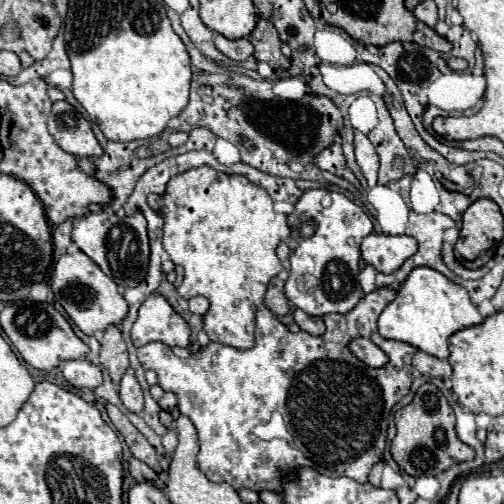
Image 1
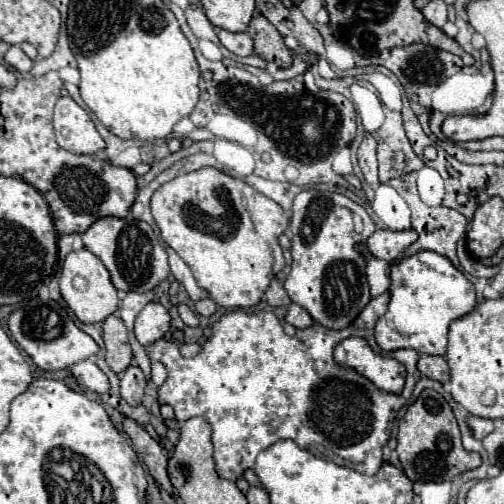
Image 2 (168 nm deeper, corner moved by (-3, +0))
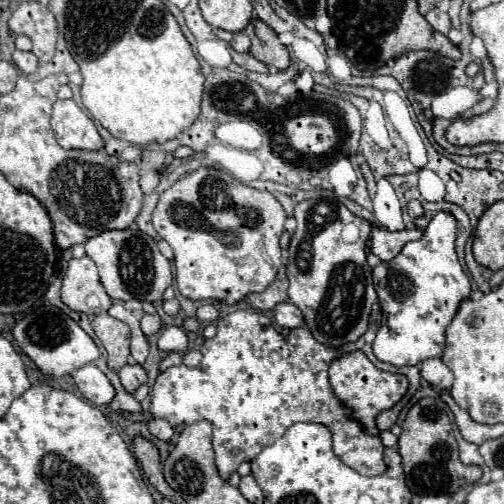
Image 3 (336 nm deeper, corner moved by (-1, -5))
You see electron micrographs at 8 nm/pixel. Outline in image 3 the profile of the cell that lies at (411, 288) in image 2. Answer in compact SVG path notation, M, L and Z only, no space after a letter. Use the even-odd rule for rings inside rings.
M437 212L421 240L405 248L389 262L373 268L373 284L379 296L385 328L377 332L373 354L393 366L415 366L429 358L439 358L445 350L445 328L453 320L461 300L469 298L471 286L457 254L457 220L449 212Z

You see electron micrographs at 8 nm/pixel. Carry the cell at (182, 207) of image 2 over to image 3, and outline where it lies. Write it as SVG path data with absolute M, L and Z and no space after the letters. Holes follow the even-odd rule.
M197 168L181 176L159 198L153 210L153 226L157 234L173 248L173 264L177 288L191 300L223 300L235 304L251 292L263 292L277 276L281 266L279 236L285 230L287 214L271 192L261 192L241 184L221 168Z

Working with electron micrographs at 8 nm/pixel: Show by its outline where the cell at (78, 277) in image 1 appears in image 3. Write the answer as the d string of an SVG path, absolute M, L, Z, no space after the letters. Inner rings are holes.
M89 256L73 258L63 276L63 302L85 314L103 314L111 308L111 298L105 292L97 266Z

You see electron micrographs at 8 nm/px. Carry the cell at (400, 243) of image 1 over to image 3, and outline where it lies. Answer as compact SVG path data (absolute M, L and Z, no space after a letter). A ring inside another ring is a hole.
M373 226L371 228L371 252L375 256L379 256L379 260L393 260L401 248L411 242L411 240L419 240L423 236L421 228L413 228L413 230L399 230L399 232L389 232L385 228Z

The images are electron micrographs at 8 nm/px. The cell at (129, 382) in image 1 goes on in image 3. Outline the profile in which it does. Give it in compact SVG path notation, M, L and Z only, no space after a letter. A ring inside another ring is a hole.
M127 364L127 366L123 366L117 374L119 374L121 384L123 384L123 388L125 388L127 392L135 392L141 384L147 382L147 374L145 374L143 366L139 366L139 364L133 364L133 366Z

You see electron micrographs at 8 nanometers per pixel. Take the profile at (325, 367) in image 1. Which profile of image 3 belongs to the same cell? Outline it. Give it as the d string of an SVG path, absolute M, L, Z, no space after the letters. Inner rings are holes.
M375 306L371 314L369 330L353 344L345 348L329 350L317 340L313 340L309 328L291 330L289 338L277 332L271 320L261 312L235 310L217 322L217 336L203 342L203 360L199 368L171 366L159 372L155 388L151 390L153 418L165 418L171 426L193 424L197 420L207 420L213 424L213 448L217 456L217 468L223 480L229 480L231 472L237 470L241 462L251 462L265 446L277 442L283 432L295 422L319 422L333 432L333 450L337 456L355 472L363 476L377 476L387 470L383 462L381 438L367 434L361 424L349 420L349 412L339 404L331 386L327 368L343 352L363 350L363 354L381 370L399 372L409 378L409 390L401 402L391 410L377 416L377 428L387 430L395 424L401 408L419 388L419 368L397 368L377 360L371 352L371 342L381 320L381 308Z

